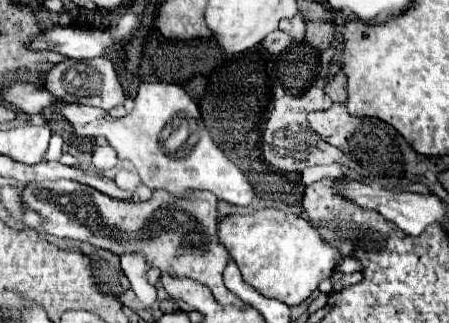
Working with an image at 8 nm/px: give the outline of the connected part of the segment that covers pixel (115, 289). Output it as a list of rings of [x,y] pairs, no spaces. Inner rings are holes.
[[[67,239],[67,247],[85,253],[95,267],[95,279],[97,285],[103,293],[111,293],[111,295],[121,295],[123,291],[127,291],[129,279],[121,273],[121,265],[119,265],[119,257],[113,255],[111,251],[105,249],[97,249],[89,243],[81,243],[81,241],[71,241]]]

